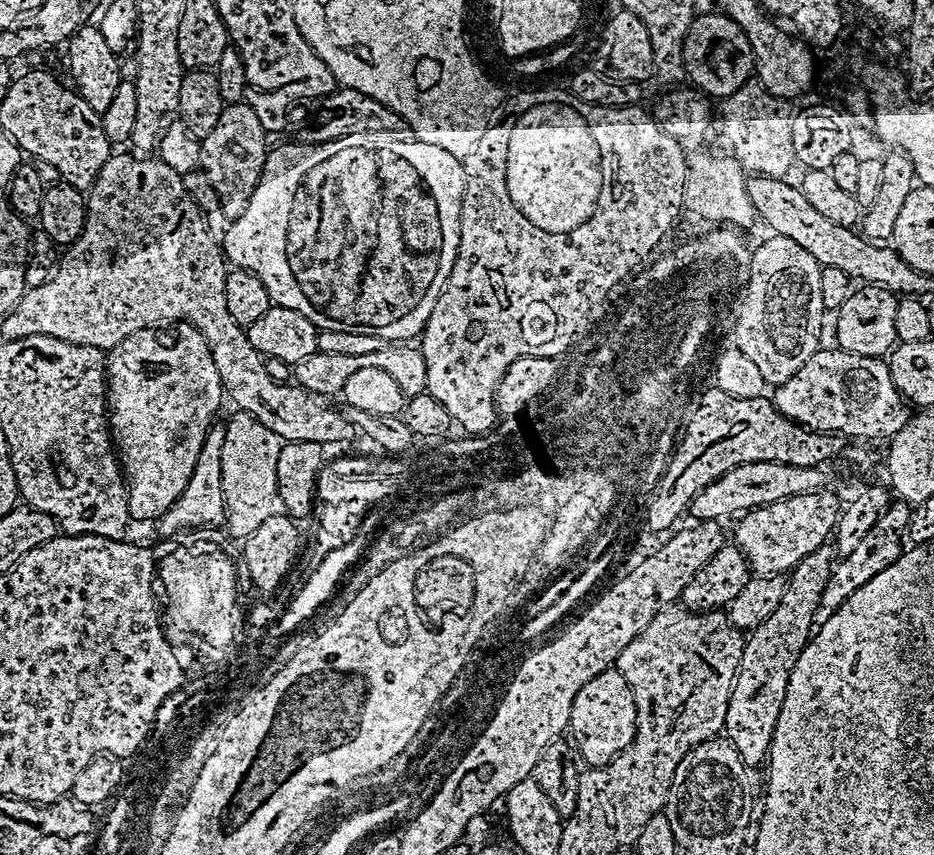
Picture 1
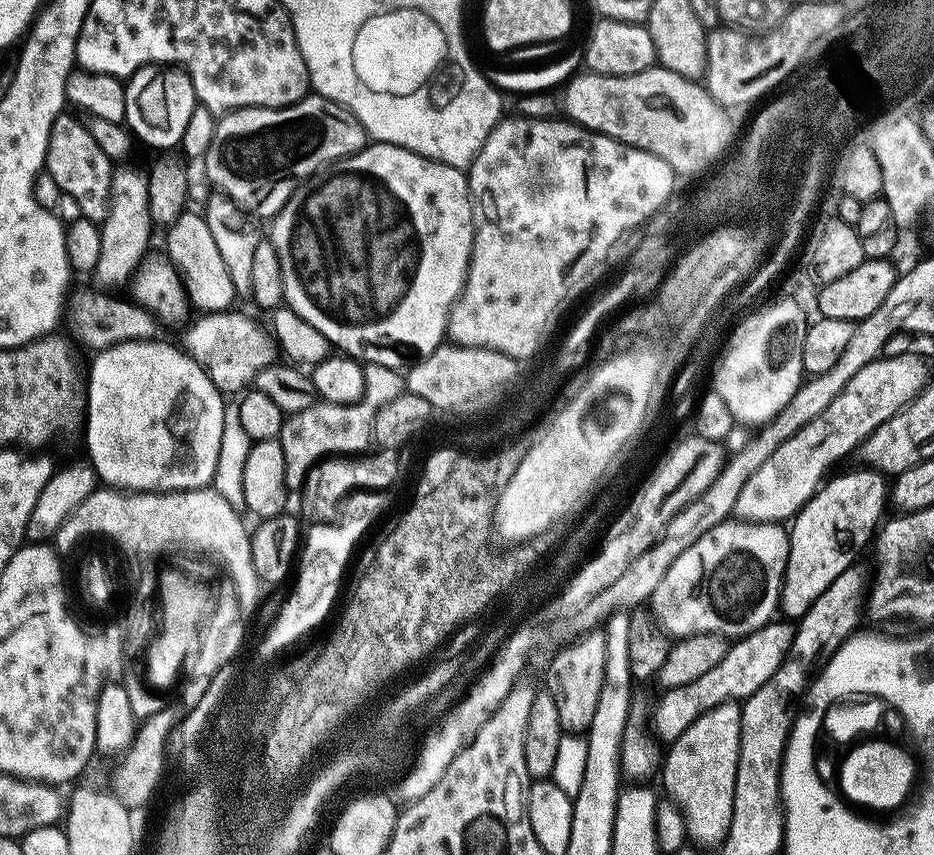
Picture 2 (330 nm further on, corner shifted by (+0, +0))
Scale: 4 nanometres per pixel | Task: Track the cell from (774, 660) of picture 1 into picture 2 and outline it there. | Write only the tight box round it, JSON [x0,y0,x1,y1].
[779,466,890,617]

